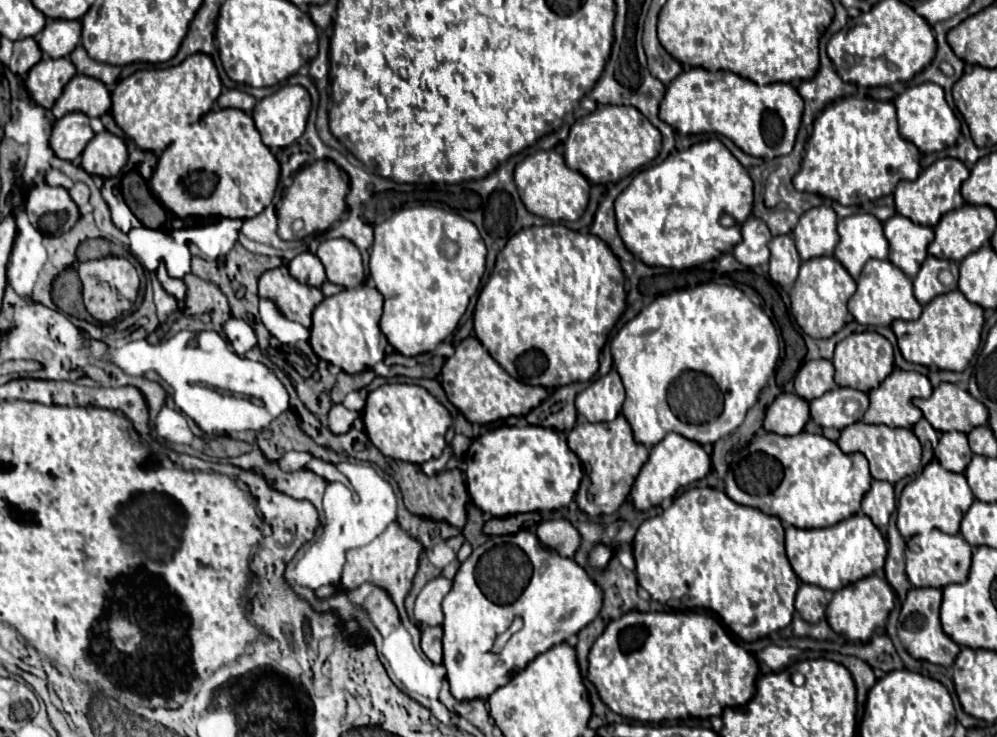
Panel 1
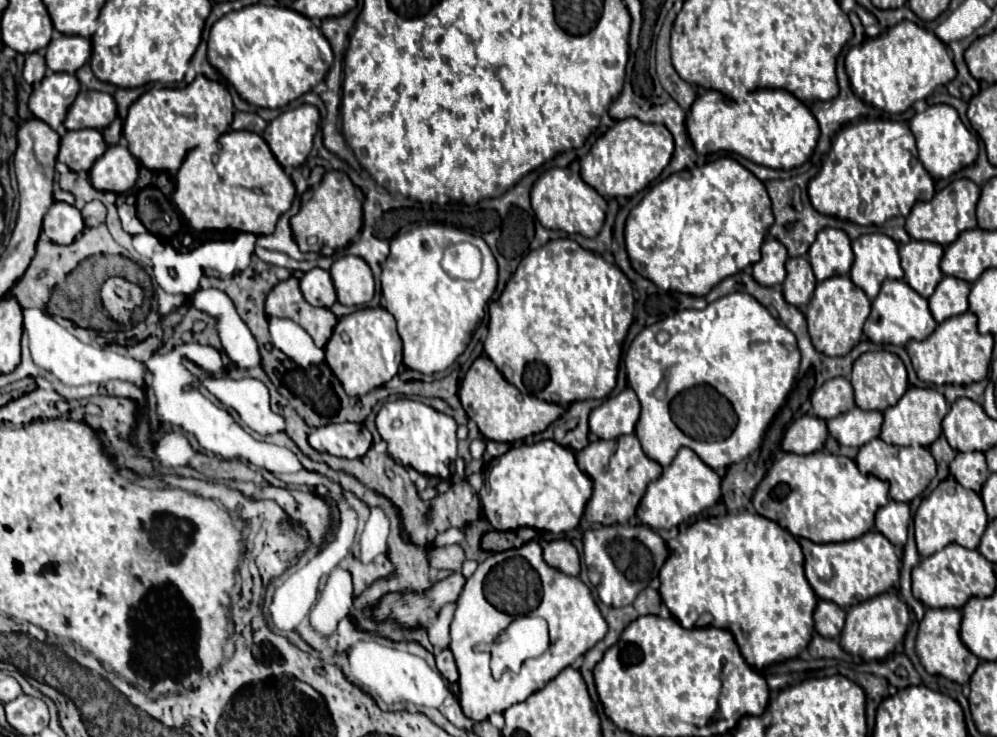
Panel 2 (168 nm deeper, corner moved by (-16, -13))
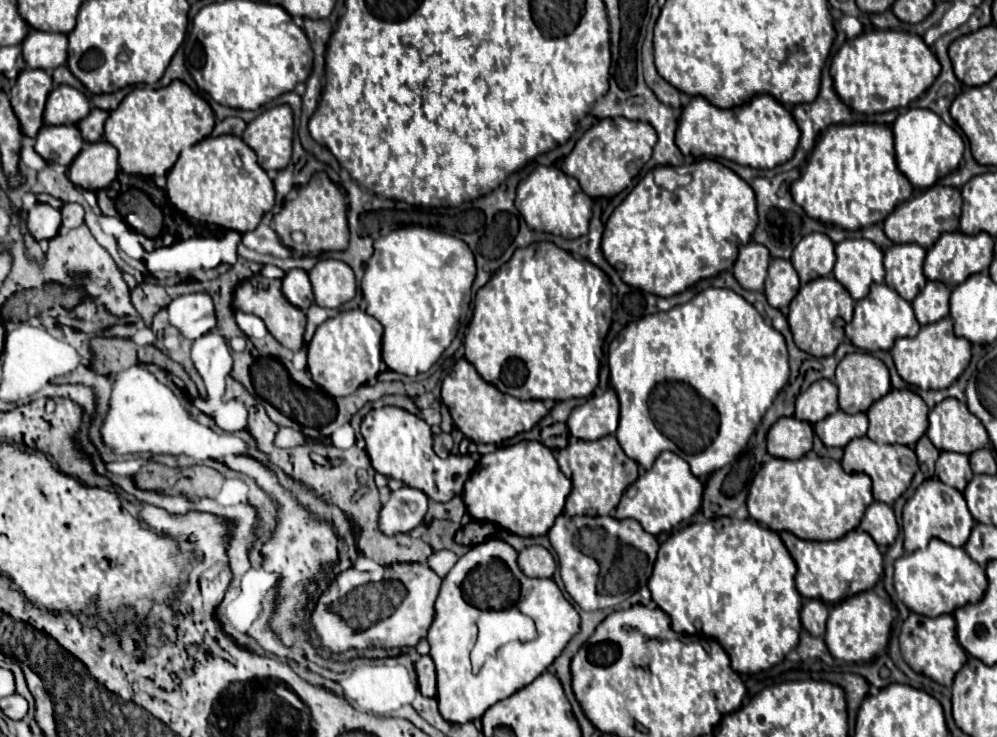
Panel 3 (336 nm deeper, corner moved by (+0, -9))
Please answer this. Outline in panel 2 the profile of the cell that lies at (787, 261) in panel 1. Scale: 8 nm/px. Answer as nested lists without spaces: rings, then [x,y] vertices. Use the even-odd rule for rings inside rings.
[[[804,256],[788,258],[786,262],[786,280],[782,284],[782,294],[788,304],[806,306],[814,294],[816,278],[810,262]]]

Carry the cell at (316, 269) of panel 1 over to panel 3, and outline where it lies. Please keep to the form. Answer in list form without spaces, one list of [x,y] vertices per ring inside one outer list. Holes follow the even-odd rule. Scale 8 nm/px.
[[[290,270],[282,278],[282,294],[286,300],[306,312],[310,304],[314,304],[314,294],[312,294],[312,284],[308,280],[308,274],[304,270]]]

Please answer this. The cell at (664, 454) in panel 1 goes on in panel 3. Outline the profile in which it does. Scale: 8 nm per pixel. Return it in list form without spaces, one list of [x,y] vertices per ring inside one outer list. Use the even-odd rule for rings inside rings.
[[[664,452],[656,458],[654,466],[646,470],[636,482],[623,493],[620,504],[616,506],[616,518],[634,518],[642,528],[654,536],[660,532],[670,532],[680,522],[688,520],[701,507],[704,485],[690,472],[690,466],[672,452]]]

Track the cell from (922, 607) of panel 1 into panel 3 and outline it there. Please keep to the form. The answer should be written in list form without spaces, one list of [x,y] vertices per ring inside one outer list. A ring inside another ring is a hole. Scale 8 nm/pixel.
[[[912,612],[904,620],[902,630],[900,630],[900,650],[902,650],[906,664],[914,672],[928,676],[930,680],[934,680],[942,686],[950,686],[954,682],[956,672],[968,660],[966,650],[960,646],[958,638],[956,638],[956,622],[954,622],[952,614],[944,614],[938,618],[926,618],[926,616]]]

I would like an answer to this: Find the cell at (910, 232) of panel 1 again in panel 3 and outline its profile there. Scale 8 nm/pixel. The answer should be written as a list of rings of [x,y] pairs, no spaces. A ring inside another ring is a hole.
[[[894,244],[884,252],[886,284],[906,302],[912,302],[926,286],[926,278],[922,274],[924,256],[926,250],[918,244]]]

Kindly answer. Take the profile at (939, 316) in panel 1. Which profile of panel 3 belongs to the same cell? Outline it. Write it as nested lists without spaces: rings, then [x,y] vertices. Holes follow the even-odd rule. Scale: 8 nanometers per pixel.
[[[942,318],[940,322],[922,326],[914,338],[900,338],[890,354],[904,382],[918,386],[920,390],[942,390],[966,370],[970,362],[970,342],[954,334],[950,318]]]

